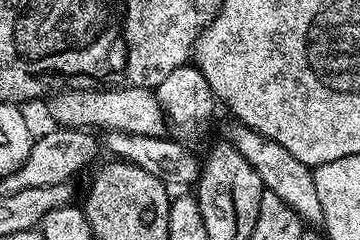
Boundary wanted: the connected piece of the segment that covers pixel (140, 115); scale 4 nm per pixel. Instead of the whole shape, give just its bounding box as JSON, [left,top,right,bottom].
[50,87,168,137]

